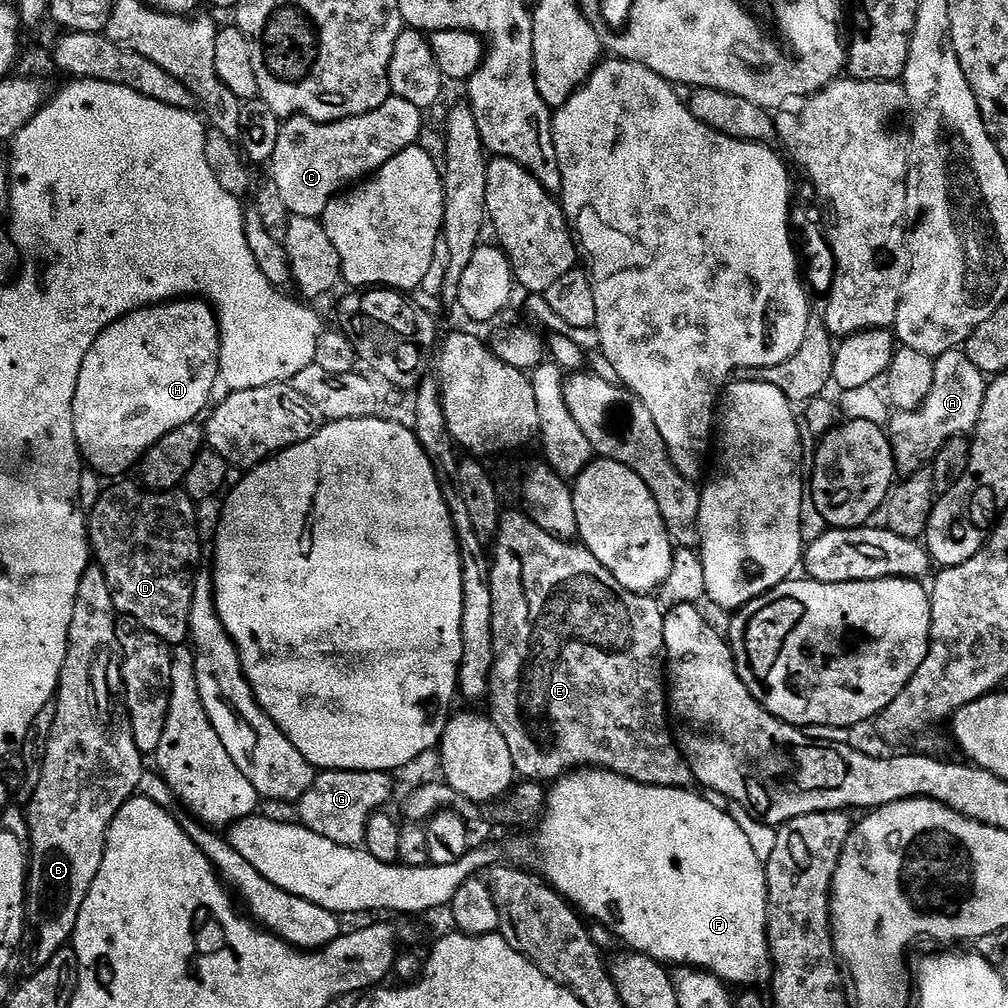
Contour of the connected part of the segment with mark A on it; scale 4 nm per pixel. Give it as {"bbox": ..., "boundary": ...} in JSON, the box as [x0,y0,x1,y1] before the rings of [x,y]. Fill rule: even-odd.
{"bbox":[886,349,987,476],"boundary":[[[963,349],[946,351],[935,357],[934,383],[923,406],[913,411],[895,411],[889,417],[886,431],[897,471],[904,476],[912,475],[931,463],[949,438],[973,433],[980,421],[987,385],[985,373],[974,366]]]}

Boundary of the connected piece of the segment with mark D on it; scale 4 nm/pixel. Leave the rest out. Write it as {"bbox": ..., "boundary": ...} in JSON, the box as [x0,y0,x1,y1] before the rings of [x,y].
{"bbox":[87,482,200,646],"boundary":[[[112,482],[112,484],[103,489],[97,504],[90,510],[87,517],[88,538],[90,541],[90,552],[94,557],[95,563],[106,574],[106,582],[112,591],[112,601],[120,616],[129,616],[138,622],[142,622],[142,626],[146,626],[146,630],[150,630],[150,634],[154,634],[165,644],[169,646],[183,645],[189,639],[188,631],[188,615],[190,614],[190,606],[194,598],[194,586],[196,585],[196,577],[200,564],[200,528],[196,525],[196,508],[197,501],[188,497],[187,492],[183,490],[173,490],[171,492],[154,492],[139,483],[136,484],[120,484],[124,482]]]}

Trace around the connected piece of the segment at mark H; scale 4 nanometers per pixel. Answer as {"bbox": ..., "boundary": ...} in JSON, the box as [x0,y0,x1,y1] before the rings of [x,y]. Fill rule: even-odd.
{"bbox":[72,298,220,478],"boundary":[[[181,298],[178,300],[170,300],[163,304],[153,304],[150,308],[140,308],[137,312],[131,312],[130,314],[126,314],[121,320],[118,322],[114,322],[111,326],[106,329],[99,336],[99,338],[94,342],[94,346],[90,346],[90,354],[86,354],[86,362],[82,362],[82,370],[78,374],[78,386],[74,390],[74,406],[72,407],[72,413],[74,414],[74,434],[76,435],[76,445],[80,447],[80,454],[83,460],[83,463],[87,465],[91,471],[99,474],[101,477],[107,478],[107,476],[112,476],[108,478],[120,478],[123,472],[128,472],[137,467],[140,461],[143,460],[149,450],[155,444],[157,444],[162,437],[166,434],[170,434],[170,430],[178,430],[178,426],[186,426],[187,424],[193,423],[197,418],[203,417],[205,415],[206,409],[209,407],[208,399],[212,396],[212,391],[215,390],[216,384],[218,388],[218,381],[220,380],[220,323],[216,321],[216,310],[212,307],[211,304],[208,303],[207,300],[203,298]]]}

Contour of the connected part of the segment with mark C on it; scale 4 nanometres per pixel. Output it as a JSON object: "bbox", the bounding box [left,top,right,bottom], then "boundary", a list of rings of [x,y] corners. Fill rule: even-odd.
{"bbox":[270,95,424,217],"boundary":[[[391,95],[370,114],[323,124],[305,116],[285,119],[270,161],[270,179],[294,216],[323,217],[326,206],[349,186],[363,181],[402,150],[413,147],[424,120],[422,110]]]}

